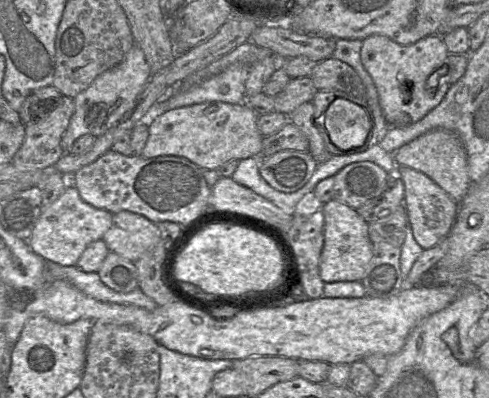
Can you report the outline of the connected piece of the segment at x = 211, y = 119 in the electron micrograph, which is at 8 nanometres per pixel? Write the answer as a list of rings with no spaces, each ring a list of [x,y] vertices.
[[[204,102],[200,104],[193,104],[189,106],[183,106],[179,108],[175,108],[165,113],[157,116],[156,118],[148,118],[150,121],[149,125],[149,136],[145,147],[142,151],[141,156],[144,158],[153,158],[158,156],[179,156],[184,157],[200,167],[201,169],[217,169],[219,166],[223,165],[224,163],[230,160],[242,160],[249,157],[259,157],[259,164],[260,164],[260,156],[262,155],[262,148],[263,148],[263,138],[264,136],[260,133],[257,127],[257,114],[245,104],[230,104],[225,102]]]

